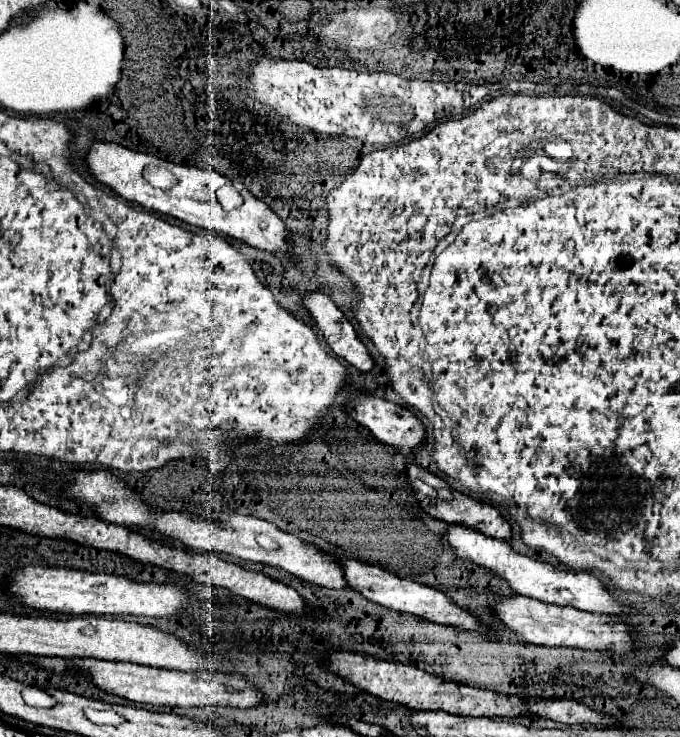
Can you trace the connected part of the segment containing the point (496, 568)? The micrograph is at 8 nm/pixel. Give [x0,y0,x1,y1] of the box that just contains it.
[445,523,629,615]

